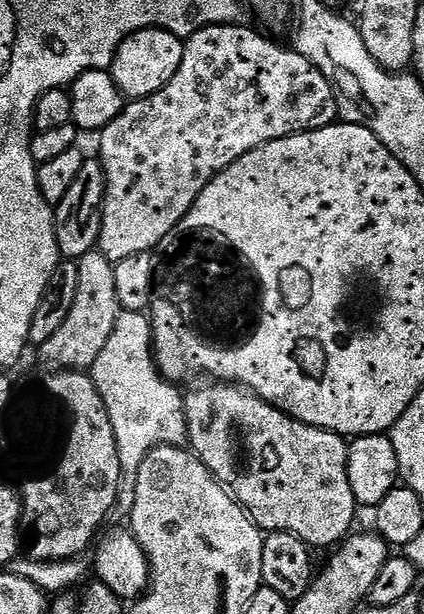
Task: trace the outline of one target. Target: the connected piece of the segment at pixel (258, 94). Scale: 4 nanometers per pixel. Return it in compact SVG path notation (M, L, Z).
M238 22L218 23L212 27L202 27L200 31L186 36L183 44L181 69L177 69L177 73L173 73L173 81L169 81L169 85L165 85L165 89L161 89L149 97L128 102L124 106L123 112L113 121L109 121L109 125L105 125L103 131L98 132L99 152L97 152L97 158L105 173L105 195L97 249L110 263L117 264L125 257L133 257L133 253L154 251L161 239L167 233L172 232L177 223L189 213L189 209L197 201L197 197L205 189L205 185L209 185L209 181L213 181L213 177L219 172L229 165L233 165L233 161L245 157L245 153L249 153L269 141L277 141L290 135L300 135L306 131L325 129L330 123L336 122L339 114L337 92L331 86L331 82L323 76L321 69L317 69L315 63L310 63L308 59L301 57L301 53L297 53L290 46L282 47L281 44L274 43L273 40L266 39L263 35L258 35L251 27L239 26Z

